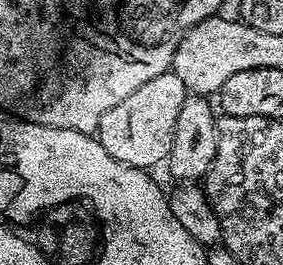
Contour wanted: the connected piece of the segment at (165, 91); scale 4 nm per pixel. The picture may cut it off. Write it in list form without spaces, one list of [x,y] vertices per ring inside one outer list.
[[[169,71],[158,75],[158,79],[152,79],[134,91],[130,99],[126,99],[114,107],[114,111],[108,111],[98,130],[98,139],[118,163],[129,165],[131,169],[151,170],[151,165],[167,162],[168,153],[176,138],[178,127],[178,115],[182,115],[182,107],[187,103],[190,94],[188,88],[182,83],[182,79]]]

